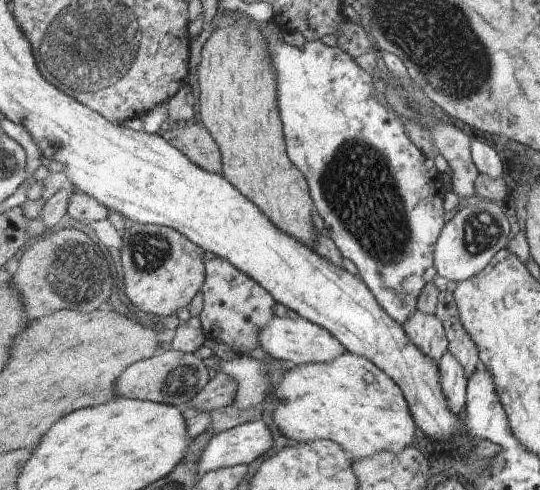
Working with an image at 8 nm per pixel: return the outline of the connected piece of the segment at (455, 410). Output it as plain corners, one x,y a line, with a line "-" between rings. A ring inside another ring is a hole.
450,351
441,359
439,367
442,374
442,391
450,402
450,411
454,415
463,415
466,409
469,383
465,371

